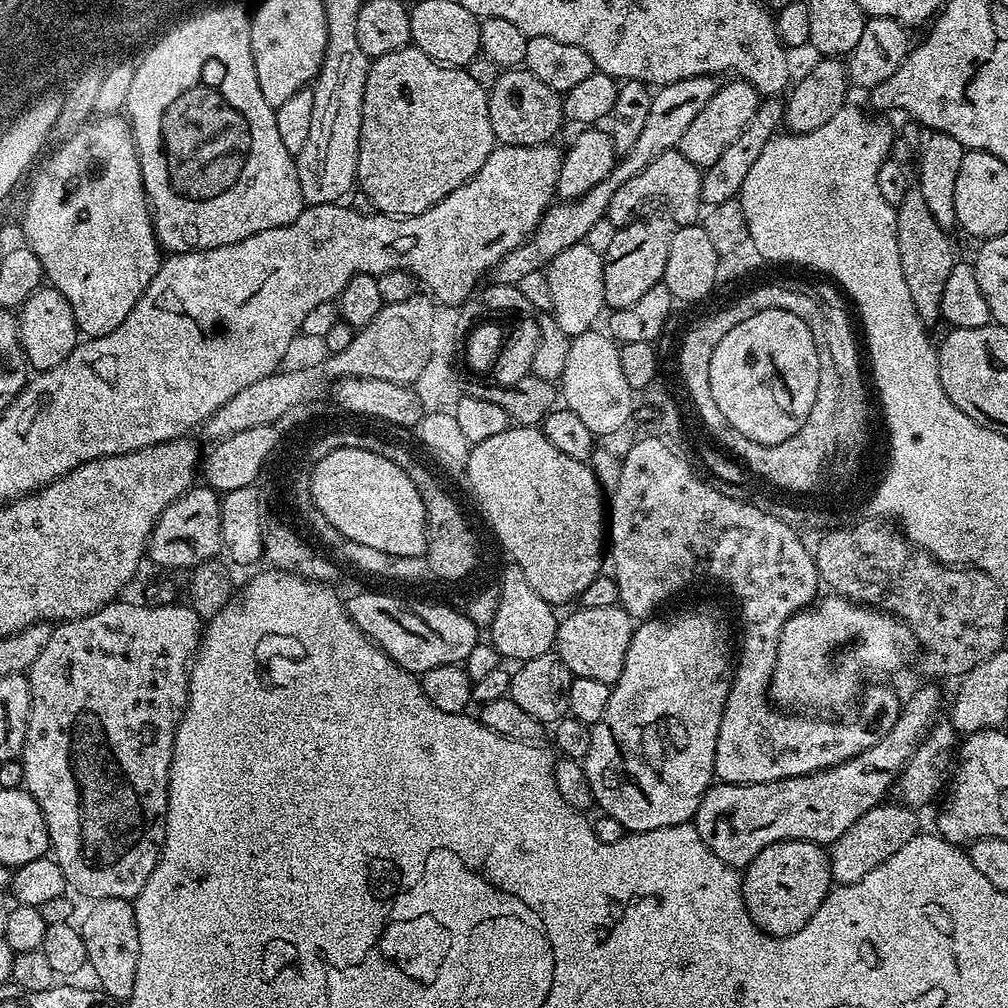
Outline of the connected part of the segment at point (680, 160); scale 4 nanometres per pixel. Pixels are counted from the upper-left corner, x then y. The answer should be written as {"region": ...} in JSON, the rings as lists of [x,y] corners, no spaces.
{"region":[[[673,150],[666,154],[658,154],[658,158],[654,158],[654,162],[650,162],[650,166],[646,166],[646,170],[634,174],[634,178],[630,178],[630,182],[626,182],[618,190],[614,190],[614,198],[610,198],[610,206],[608,207],[608,215],[606,218],[616,228],[625,228],[632,220],[632,217],[637,215],[638,207],[636,208],[636,203],[638,203],[639,200],[652,200],[648,202],[659,202],[666,211],[672,215],[673,225],[695,224],[702,216],[701,194],[701,169],[697,168],[694,162],[690,162],[690,158],[686,158],[679,150]]]}

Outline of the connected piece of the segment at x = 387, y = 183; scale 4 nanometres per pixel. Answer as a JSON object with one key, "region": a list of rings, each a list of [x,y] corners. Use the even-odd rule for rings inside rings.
{"region":[[[414,46],[390,50],[390,54],[382,54],[375,57],[368,65],[368,77],[366,78],[366,90],[362,98],[362,122],[360,123],[360,145],[358,146],[358,166],[356,167],[356,179],[358,188],[368,195],[368,200],[373,204],[377,213],[385,216],[413,216],[422,214],[430,210],[446,194],[458,190],[466,181],[478,174],[482,170],[482,162],[490,158],[492,149],[497,147],[498,141],[494,130],[490,126],[490,110],[488,109],[488,94],[485,88],[478,86],[474,78],[464,68],[454,68],[447,64],[439,64],[437,60],[432,60],[422,50]]]}

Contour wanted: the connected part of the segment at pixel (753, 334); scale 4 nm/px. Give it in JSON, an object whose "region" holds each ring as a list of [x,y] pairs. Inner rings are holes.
{"region":[[[771,308],[753,314],[746,322],[739,323],[734,330],[730,330],[730,334],[726,334],[726,338],[722,338],[722,342],[718,342],[718,346],[714,346],[714,354],[710,358],[710,394],[714,394],[714,399],[718,402],[718,410],[725,415],[725,422],[728,426],[752,439],[756,445],[780,443],[793,437],[805,425],[806,418],[809,417],[810,410],[814,407],[815,394],[818,391],[818,374],[818,351],[814,346],[814,334],[810,334],[810,326],[806,326],[806,322],[798,318],[798,314],[790,314],[790,310]]]}

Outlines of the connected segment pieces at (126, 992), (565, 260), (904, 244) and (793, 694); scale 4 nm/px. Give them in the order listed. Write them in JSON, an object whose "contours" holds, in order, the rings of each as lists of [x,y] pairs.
{"contours":[[[[107,897],[105,900],[95,901],[91,907],[93,908],[85,914],[84,921],[79,921],[78,924],[82,938],[86,942],[87,967],[92,968],[93,974],[96,975],[95,983],[99,991],[105,992],[117,1002],[126,1002],[132,996],[134,974],[138,970],[138,922],[133,901]]],[[[586,242],[575,244],[548,261],[546,271],[550,282],[550,294],[554,301],[554,310],[551,314],[558,322],[558,326],[562,326],[562,330],[566,330],[566,334],[571,337],[592,330],[600,311],[602,316],[606,308],[603,255]]],[[[914,186],[906,198],[896,208],[896,233],[898,234],[898,258],[902,262],[902,275],[910,290],[914,310],[920,315],[925,325],[932,326],[941,319],[942,286],[946,286],[946,277],[958,263],[958,256],[952,253],[952,244],[948,241],[949,233],[930,214],[926,198],[922,198],[919,187]]],[[[828,594],[828,597],[817,599],[815,603],[800,612],[795,612],[782,626],[782,634],[778,638],[778,654],[776,655],[776,665],[772,675],[772,686],[770,696],[781,709],[784,710],[815,710],[820,714],[828,714],[831,708],[840,708],[843,704],[848,704],[852,699],[857,699],[858,693],[865,687],[871,676],[888,676],[891,672],[896,672],[899,668],[904,668],[908,664],[908,659],[915,657],[918,652],[916,637],[911,628],[891,612],[882,612],[879,608],[869,608],[862,604],[854,604],[842,596]]]]}

